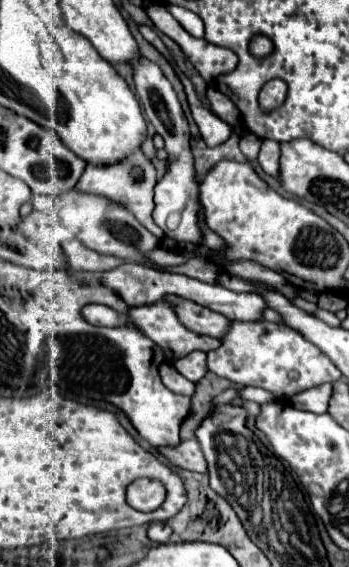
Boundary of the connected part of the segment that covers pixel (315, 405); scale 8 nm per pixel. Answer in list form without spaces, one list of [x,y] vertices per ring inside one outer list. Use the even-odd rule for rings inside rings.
[[[321,384],[317,388],[311,388],[311,390],[305,390],[301,394],[295,394],[289,400],[291,400],[291,404],[295,404],[303,412],[323,414],[323,412],[327,412],[329,398],[331,398],[331,384]]]

